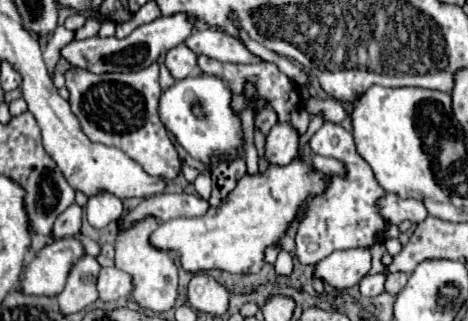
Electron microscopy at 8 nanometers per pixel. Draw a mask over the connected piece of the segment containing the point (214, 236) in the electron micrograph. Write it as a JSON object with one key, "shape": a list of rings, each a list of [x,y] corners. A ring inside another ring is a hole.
{"shape":[[[304,156],[294,158],[286,166],[270,164],[264,172],[244,174],[228,202],[210,208],[200,218],[176,218],[162,222],[150,236],[156,248],[180,254],[184,270],[196,274],[212,268],[232,274],[256,274],[264,266],[264,250],[286,234],[300,206],[314,196],[324,194],[328,178],[316,172]]]}

